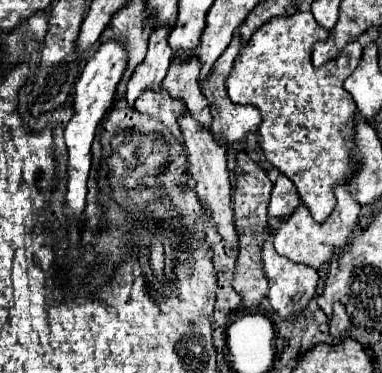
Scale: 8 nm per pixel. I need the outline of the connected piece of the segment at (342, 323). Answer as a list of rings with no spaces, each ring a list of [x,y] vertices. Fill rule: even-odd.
[[[335,304],[333,306],[333,316],[329,320],[330,334],[333,338],[339,336],[340,334],[347,334],[347,330],[353,326],[343,304]]]

